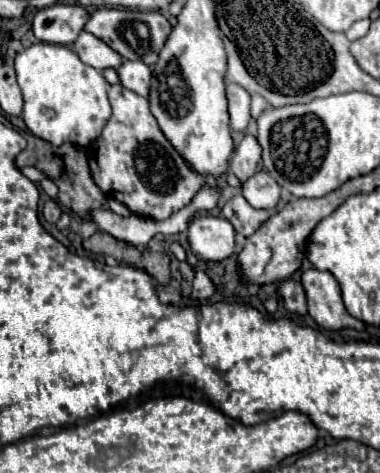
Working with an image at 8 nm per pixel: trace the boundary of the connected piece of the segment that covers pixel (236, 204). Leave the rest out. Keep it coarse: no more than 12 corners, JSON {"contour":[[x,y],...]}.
{"contour":[[243,195],[231,197],[223,217],[235,231],[253,235],[275,211],[253,209]]}

